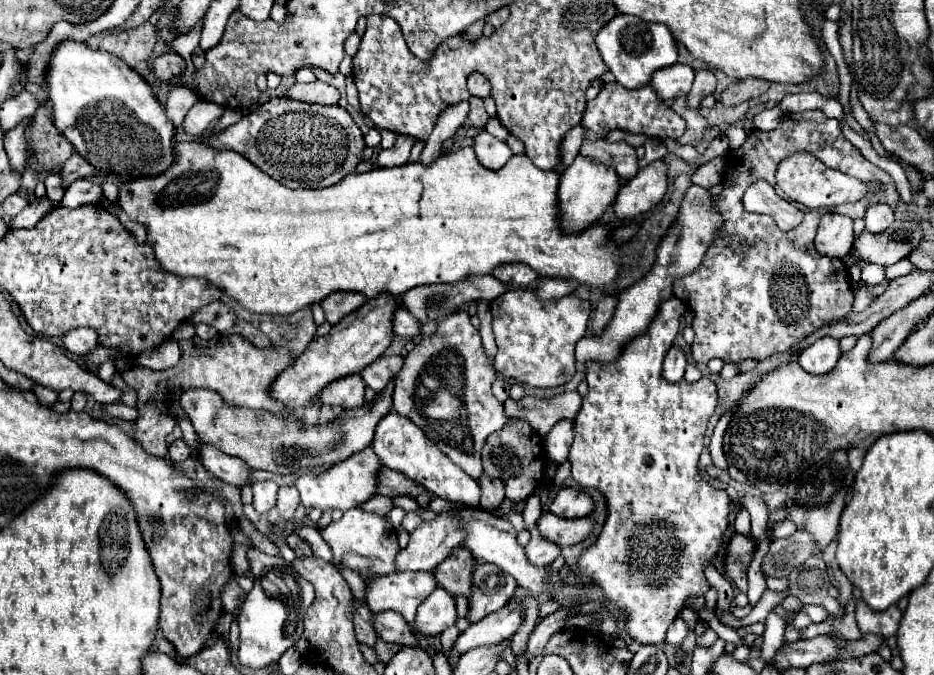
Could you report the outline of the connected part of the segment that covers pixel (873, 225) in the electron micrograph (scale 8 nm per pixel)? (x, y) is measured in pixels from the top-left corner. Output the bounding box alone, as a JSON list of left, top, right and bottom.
[864,203,894,233]

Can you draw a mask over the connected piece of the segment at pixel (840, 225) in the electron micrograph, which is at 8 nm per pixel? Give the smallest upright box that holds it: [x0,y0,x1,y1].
[816,213,852,257]

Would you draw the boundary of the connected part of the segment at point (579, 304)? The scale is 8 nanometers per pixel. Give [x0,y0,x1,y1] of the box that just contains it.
[490,289,590,387]

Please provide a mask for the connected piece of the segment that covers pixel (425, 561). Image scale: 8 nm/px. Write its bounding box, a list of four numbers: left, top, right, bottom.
[396,513,460,571]

